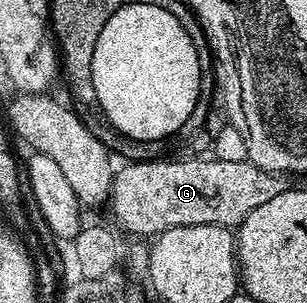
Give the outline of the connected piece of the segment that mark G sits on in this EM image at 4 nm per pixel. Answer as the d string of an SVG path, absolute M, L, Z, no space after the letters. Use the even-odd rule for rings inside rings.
M191 157L188 161L159 161L160 159L150 159L148 161L132 161L124 164L124 169L120 168L115 174L113 183L111 184L111 195L109 198L109 210L115 216L114 224L120 230L124 229L127 233L136 233L135 237L139 239L151 239L156 235L169 231L173 227L193 227L194 225L226 225L228 227L237 227L249 215L249 211L253 211L256 207L261 207L261 203L269 203L269 199L281 195L289 187L289 181L286 176L270 173L269 171L261 171L261 167L257 167L253 162L246 160L243 162L225 162L218 159L210 159L211 161L198 161L197 158Z

